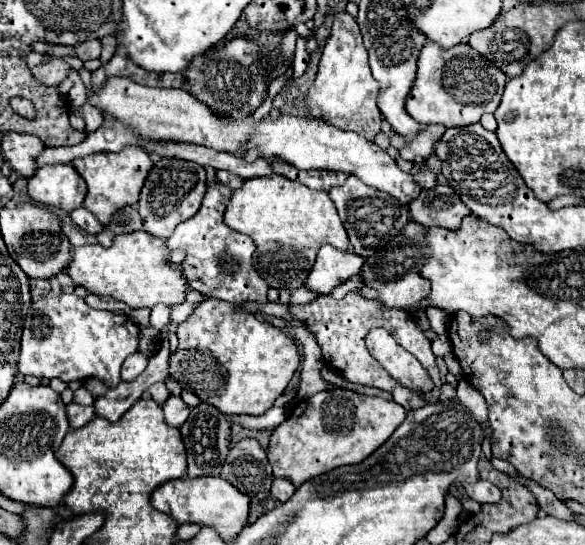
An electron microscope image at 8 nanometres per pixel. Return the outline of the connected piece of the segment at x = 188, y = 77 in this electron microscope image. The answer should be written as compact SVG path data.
M231 38L225 46L211 48L205 54L197 56L189 64L189 68L185 68L179 74L153 74L153 72L141 70L139 66L133 66L133 62L129 62L125 58L125 50L117 48L117 52L113 54L113 58L107 64L103 64L95 72L91 72L91 82L93 82L93 86L101 86L101 82L109 76L125 76L125 78L131 78L137 84L145 84L145 86L181 88L181 90L187 90L189 94L193 94L197 100L211 106L213 110L219 110L219 114L233 114L235 118L241 118L245 114L253 114L255 108L267 96L267 80L265 80L265 72L263 72L261 64L259 64L257 52L259 52L259 46L255 42L245 40L245 38Z

